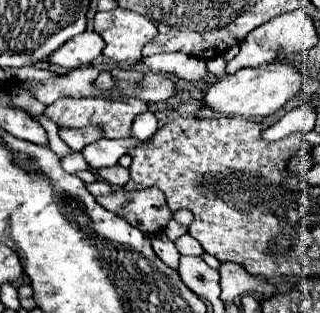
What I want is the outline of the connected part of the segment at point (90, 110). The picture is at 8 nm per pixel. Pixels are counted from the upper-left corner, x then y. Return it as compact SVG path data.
M61 98L55 104L51 104L45 114L57 122L57 126L65 126L65 128L85 128L89 124L95 124L101 128L103 138L127 138L131 136L131 122L137 114L147 112L147 104L135 98L121 98L121 100L101 100L101 98Z

